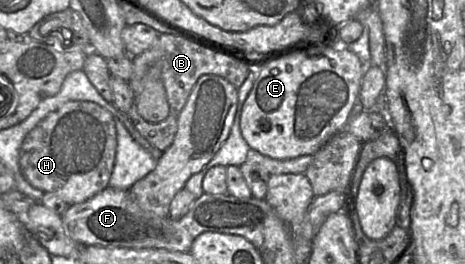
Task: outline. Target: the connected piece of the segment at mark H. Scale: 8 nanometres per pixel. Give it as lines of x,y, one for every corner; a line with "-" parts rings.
67,101
25,136
19,153
20,169
33,187
55,193
68,205
82,203
108,186
116,146
110,112
91,101

